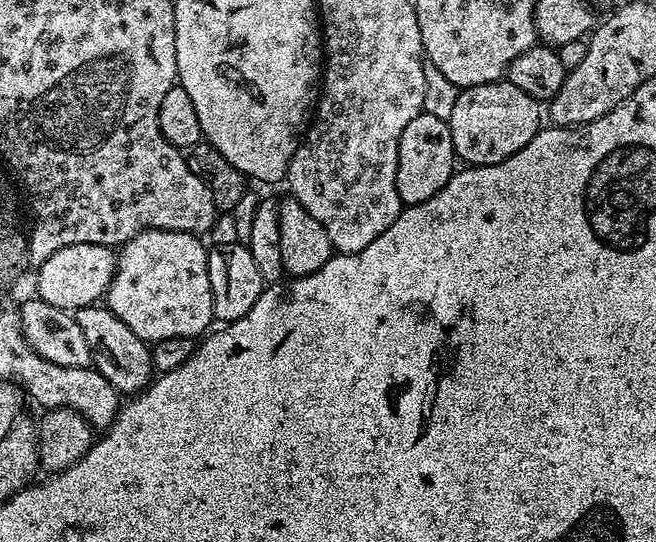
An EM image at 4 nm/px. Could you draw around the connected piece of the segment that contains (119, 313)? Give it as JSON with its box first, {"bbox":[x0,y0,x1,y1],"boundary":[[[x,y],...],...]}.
{"bbox":[106,228,214,342],"boundary":[[[147,228],[145,232],[130,238],[118,252],[116,273],[106,293],[107,308],[118,318],[122,318],[122,322],[126,322],[126,326],[130,326],[130,330],[134,330],[134,334],[138,334],[138,338],[142,338],[145,342],[187,336],[203,337],[214,324],[208,273],[208,248],[204,242],[201,237],[191,236],[189,232],[157,228]]]}

